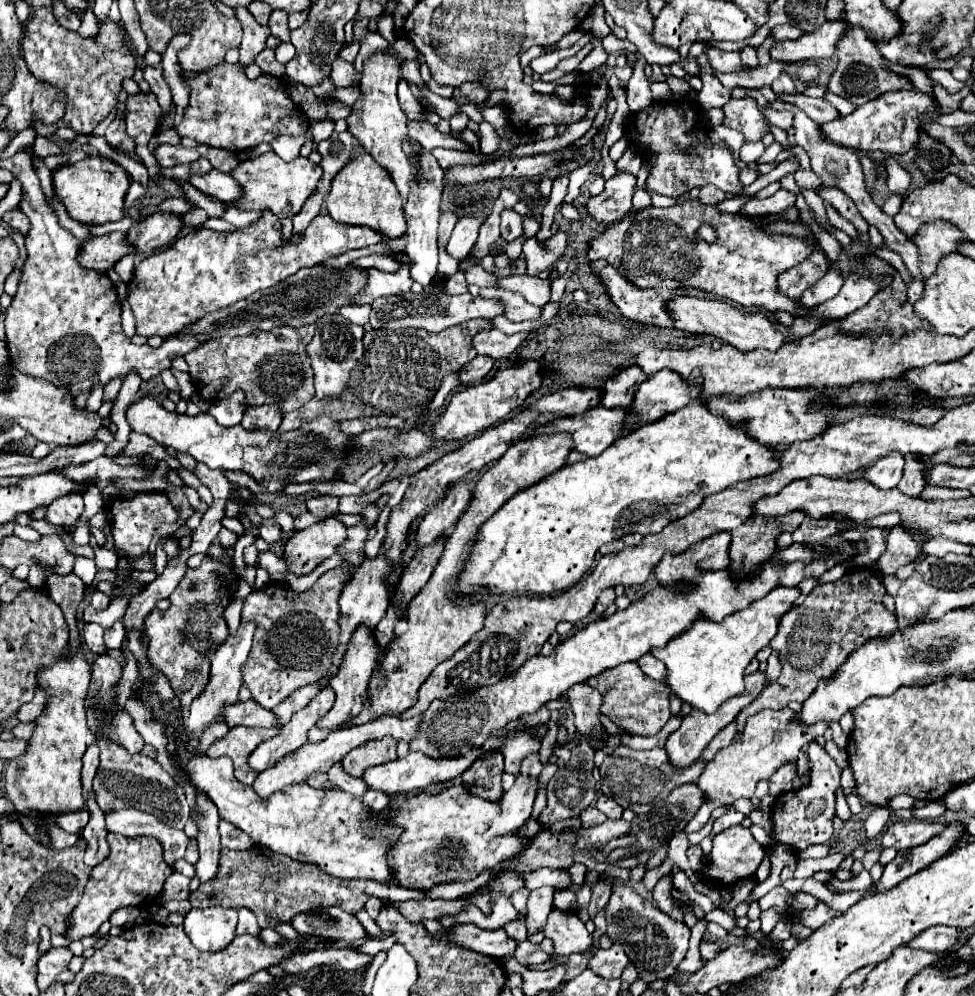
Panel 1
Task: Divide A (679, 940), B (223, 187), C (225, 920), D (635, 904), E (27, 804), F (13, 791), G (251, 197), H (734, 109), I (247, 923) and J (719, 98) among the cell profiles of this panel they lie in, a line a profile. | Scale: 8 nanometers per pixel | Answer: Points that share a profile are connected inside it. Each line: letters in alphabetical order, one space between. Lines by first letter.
A D
B
C
E F
G
H
I
J

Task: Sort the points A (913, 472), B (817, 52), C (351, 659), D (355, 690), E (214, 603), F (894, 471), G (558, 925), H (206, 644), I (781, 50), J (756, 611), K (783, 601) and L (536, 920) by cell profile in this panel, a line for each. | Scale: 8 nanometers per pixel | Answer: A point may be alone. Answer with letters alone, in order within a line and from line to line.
A
B I
C D
E H
F
G
J K
L

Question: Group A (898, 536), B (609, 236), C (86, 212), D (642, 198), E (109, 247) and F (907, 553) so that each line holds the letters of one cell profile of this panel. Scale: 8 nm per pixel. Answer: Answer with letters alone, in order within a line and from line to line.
A F
B
C
D
E

